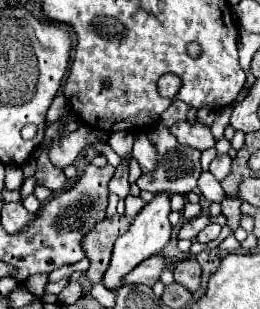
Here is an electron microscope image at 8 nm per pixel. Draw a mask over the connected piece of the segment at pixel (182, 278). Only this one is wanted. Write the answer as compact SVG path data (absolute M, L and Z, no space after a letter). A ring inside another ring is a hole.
M186 259L186 261L176 263L174 281L178 285L186 287L190 293L194 293L200 287L200 275L202 275L202 269L196 259Z

